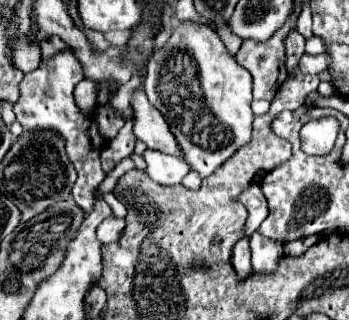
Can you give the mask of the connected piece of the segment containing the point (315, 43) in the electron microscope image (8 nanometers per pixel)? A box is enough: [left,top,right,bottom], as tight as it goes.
[305,35,326,55]

